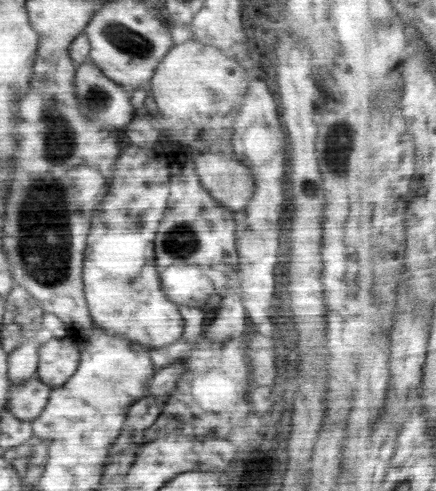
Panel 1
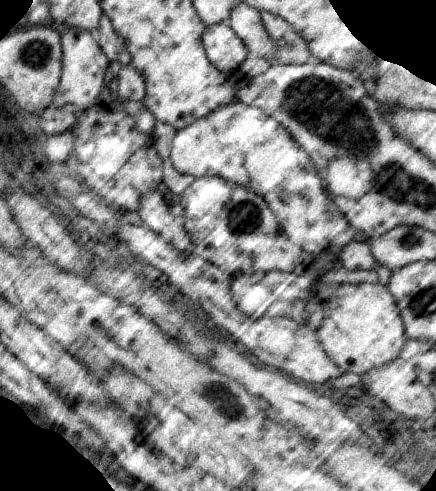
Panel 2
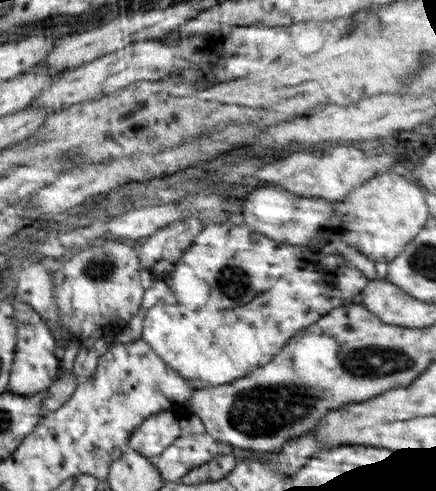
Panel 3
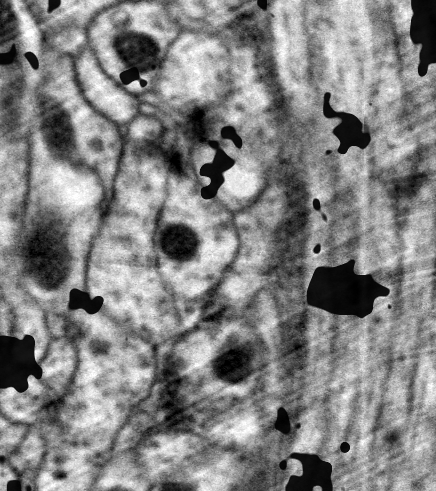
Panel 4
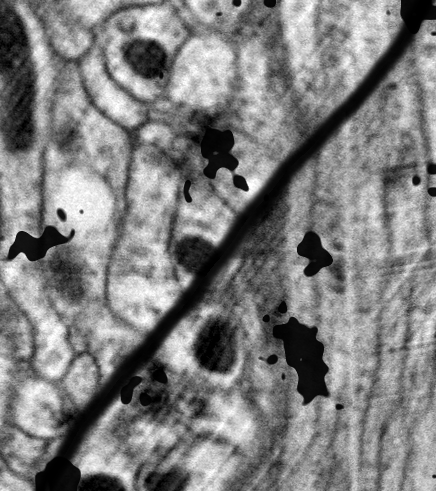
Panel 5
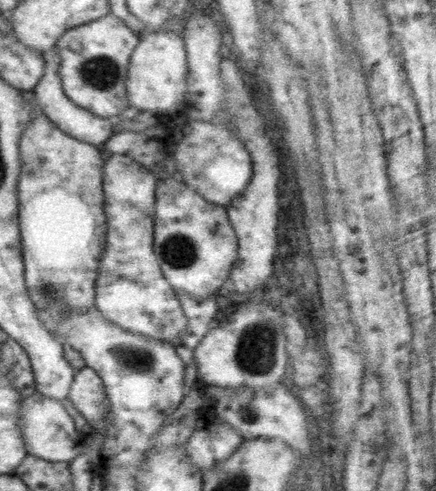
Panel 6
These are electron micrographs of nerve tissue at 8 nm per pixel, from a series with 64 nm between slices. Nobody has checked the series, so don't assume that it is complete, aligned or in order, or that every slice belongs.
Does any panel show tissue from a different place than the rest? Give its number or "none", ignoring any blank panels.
none

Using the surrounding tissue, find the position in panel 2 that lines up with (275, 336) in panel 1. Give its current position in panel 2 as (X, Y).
(112, 236)

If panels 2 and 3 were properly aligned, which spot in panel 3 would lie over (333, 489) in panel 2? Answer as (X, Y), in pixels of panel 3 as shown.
(406, 54)

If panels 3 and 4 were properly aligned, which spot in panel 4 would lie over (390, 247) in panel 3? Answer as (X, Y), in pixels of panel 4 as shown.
(163, 81)

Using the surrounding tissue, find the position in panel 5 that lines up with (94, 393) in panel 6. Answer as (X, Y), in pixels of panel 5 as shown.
(88, 380)

